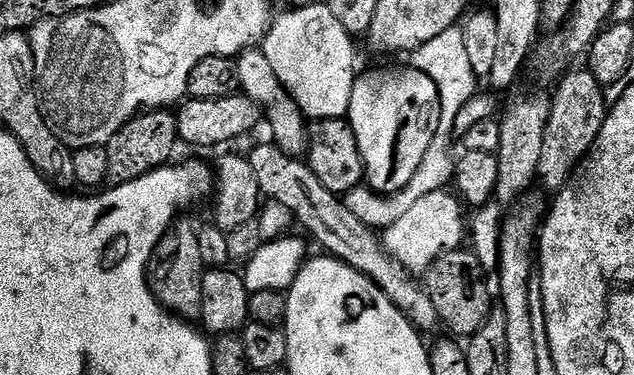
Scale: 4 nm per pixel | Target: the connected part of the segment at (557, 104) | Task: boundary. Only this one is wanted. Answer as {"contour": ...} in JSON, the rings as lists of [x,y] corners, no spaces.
{"contour":[[[580,68],[577,74],[569,72],[563,75],[559,82],[560,91],[552,98],[552,114],[548,118],[546,140],[542,144],[538,178],[539,185],[544,185],[543,189],[551,192],[559,192],[566,186],[580,161],[592,151],[610,109],[609,103],[604,100],[604,87],[586,68]]]}

